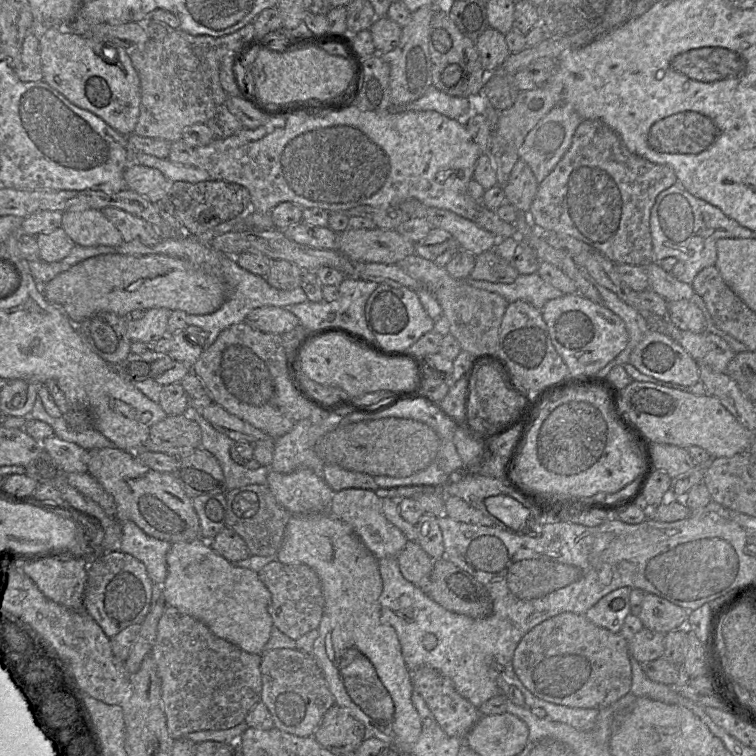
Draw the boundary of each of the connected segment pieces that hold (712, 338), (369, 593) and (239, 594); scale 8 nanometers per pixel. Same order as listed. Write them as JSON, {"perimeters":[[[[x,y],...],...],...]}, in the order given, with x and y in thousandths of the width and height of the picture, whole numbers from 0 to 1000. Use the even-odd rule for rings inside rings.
{"perimeters":[[[[899,438],[898,454],[923,484],[937,484],[947,493],[960,493],[963,480],[974,468],[955,447],[938,439]]],[[[434,677],[422,680],[401,680],[385,681],[378,696],[374,718],[366,730],[366,742],[373,746],[403,746],[413,751],[425,769],[426,784],[429,788],[429,810],[423,827],[421,829],[421,843],[415,848],[413,866],[422,881],[427,896],[433,903],[433,909],[439,917],[443,931],[460,939],[470,950],[472,950],[483,962],[489,966],[492,974],[508,981],[519,981],[525,984],[548,984],[558,966],[557,950],[545,930],[546,907],[544,902],[542,888],[540,886],[530,864],[530,854],[522,833],[503,820],[504,800],[503,788],[505,784],[507,770],[501,754],[501,741],[489,730],[480,720],[467,700],[458,692],[438,683]]],[[[261,712],[249,717],[231,717],[221,733],[221,763],[214,784],[221,802],[230,802],[238,810],[270,823],[288,843],[317,856],[325,862],[347,865],[361,831],[356,811],[358,784],[344,767],[341,757],[324,750],[313,750],[284,730],[276,716]]]]}

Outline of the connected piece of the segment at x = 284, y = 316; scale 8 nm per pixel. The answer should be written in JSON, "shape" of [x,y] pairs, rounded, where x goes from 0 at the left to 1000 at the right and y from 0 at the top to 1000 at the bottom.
{"shape":[[[365,405],[333,410],[323,427],[351,440],[373,443],[394,431],[396,422],[382,409]]]}

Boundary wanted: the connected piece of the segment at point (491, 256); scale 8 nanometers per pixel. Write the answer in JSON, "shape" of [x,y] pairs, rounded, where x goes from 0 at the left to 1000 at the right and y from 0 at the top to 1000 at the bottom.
{"shape":[[[646,331],[628,341],[628,351],[620,368],[649,374],[675,376],[687,365],[687,360],[653,331]]]}

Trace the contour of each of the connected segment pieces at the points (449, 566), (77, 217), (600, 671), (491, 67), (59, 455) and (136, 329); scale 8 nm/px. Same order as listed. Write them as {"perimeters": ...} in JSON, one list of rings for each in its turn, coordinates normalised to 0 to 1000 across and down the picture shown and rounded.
{"perimeters":[[[[589,737],[574,741],[569,762],[558,767],[554,778],[586,804],[604,812],[642,817],[652,810],[651,792],[642,775]]],[[[130,276],[85,279],[81,300],[101,324],[111,327],[151,327],[164,320],[156,303]]],[[[747,810],[698,835],[677,869],[690,905],[709,922],[758,937],[798,937],[833,914],[831,847],[780,823],[772,812]]],[[[651,37],[642,40],[628,54],[628,60],[636,85],[646,97],[659,93],[675,73],[668,48]]],[[[70,575],[58,581],[54,585],[54,591],[85,624],[115,624],[116,597],[107,590]]],[[[202,407],[181,423],[169,421],[168,442],[173,452],[208,452],[221,443],[222,422],[226,411]]]]}

